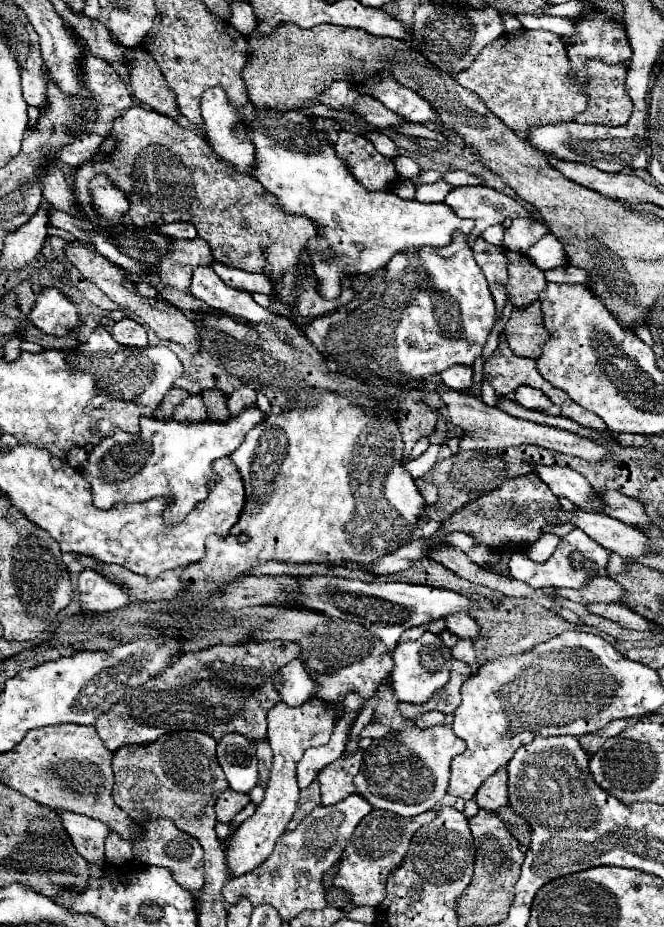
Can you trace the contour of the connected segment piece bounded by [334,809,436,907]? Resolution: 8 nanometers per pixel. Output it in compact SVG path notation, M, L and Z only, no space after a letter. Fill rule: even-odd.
M374 809L372 813L368 813L358 823L352 839L348 841L348 845L344 849L338 873L334 877L334 885L342 887L350 895L350 901L354 907L380 905L386 895L384 883L386 883L388 875L402 863L412 835L420 827L428 825L434 817L436 817L434 811L426 811L424 815L416 815L416 817L400 817L400 815L388 817L388 811L380 811L380 809Z

